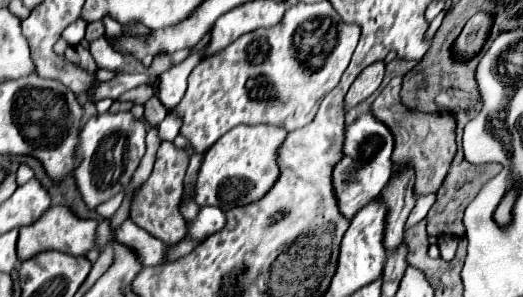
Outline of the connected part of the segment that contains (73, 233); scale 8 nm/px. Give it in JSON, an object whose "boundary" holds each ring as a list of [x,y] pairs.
{"boundary":[[[51,206],[37,222],[23,226],[19,230],[19,240],[17,240],[17,258],[19,262],[29,260],[31,256],[45,252],[45,250],[59,250],[71,256],[83,256],[89,250],[93,250],[95,244],[95,236],[97,236],[97,220],[95,218],[79,218],[75,216],[67,206]]]}

